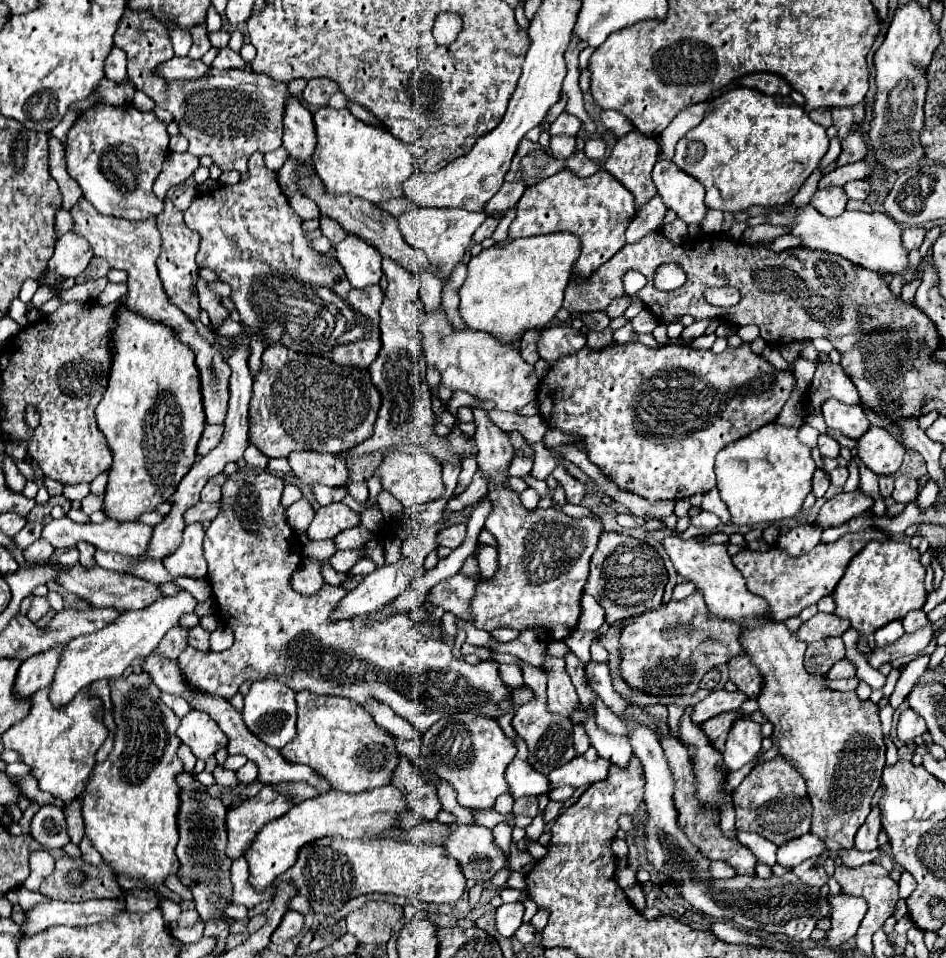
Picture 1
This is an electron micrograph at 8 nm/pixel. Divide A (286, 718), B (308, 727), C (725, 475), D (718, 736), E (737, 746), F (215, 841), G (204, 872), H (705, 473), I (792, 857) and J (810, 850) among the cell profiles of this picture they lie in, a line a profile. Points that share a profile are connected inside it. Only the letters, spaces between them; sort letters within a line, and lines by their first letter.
A
B
C
D
E
F G
H
I J

